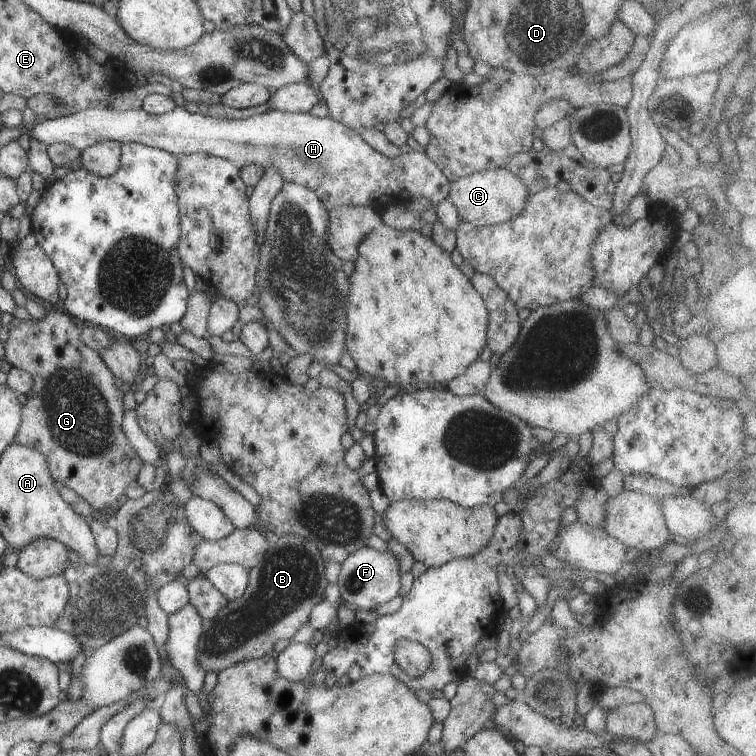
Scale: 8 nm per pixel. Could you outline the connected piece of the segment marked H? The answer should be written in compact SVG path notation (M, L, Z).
M175 106L171 112L151 116L145 114L141 108L127 110L125 112L108 109L83 109L67 116L61 116L51 120L43 120L31 126L31 130L20 140L35 140L45 146L53 143L66 143L79 151L89 146L106 141L119 143L135 142L147 147L156 147L175 157L203 152L209 156L223 158L238 169L254 164L262 169L273 166L283 182L295 182L299 186L305 186L311 190L326 210L335 210L341 206L365 206L378 212L393 204L406 204L415 200L426 199L433 207L436 207L443 198L447 197L450 182L441 174L439 168L429 160L427 154L412 150L410 152L395 154L393 158L383 156L381 152L370 148L353 128L340 124L332 117L315 117L308 113L279 112L268 110L245 119L209 118L201 114L187 113L187 110Z

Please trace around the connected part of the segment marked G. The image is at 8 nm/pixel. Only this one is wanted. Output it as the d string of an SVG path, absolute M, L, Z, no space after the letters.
M49 311L41 320L5 320L9 329L3 342L3 359L11 367L19 368L31 376L32 386L27 402L22 406L20 426L12 443L39 450L46 459L54 483L71 489L80 502L99 513L116 512L125 502L125 488L135 481L143 461L131 446L121 429L124 392L113 385L113 376L103 364L99 353L88 348L80 338L80 330L67 314Z

